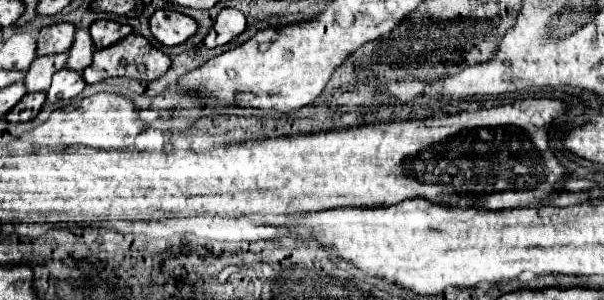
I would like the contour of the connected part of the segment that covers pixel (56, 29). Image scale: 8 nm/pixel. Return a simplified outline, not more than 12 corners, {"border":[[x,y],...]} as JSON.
{"border":[[72,23],[42,27],[36,41],[38,57],[70,49]]}

